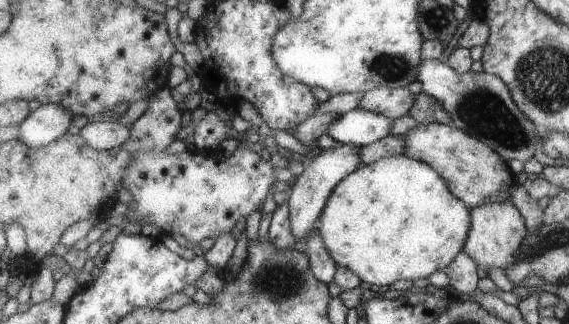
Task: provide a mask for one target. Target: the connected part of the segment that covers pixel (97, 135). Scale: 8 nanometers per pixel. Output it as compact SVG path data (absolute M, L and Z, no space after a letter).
M117 120L104 122L89 122L82 128L81 135L85 137L94 149L111 150L122 147L133 134L133 127L128 123L122 124Z

